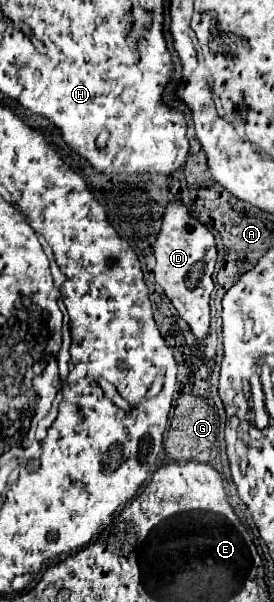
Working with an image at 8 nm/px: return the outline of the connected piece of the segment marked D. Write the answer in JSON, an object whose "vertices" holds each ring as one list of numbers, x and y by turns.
{"vertices":[[173,201,165,209,163,229,157,235,155,243,155,257,155,281,165,291,179,317,191,327,195,339,203,341,209,329,209,295,213,291,211,275,215,271,217,249,211,231,197,219,193,219,189,211,181,205,181,201]]}

